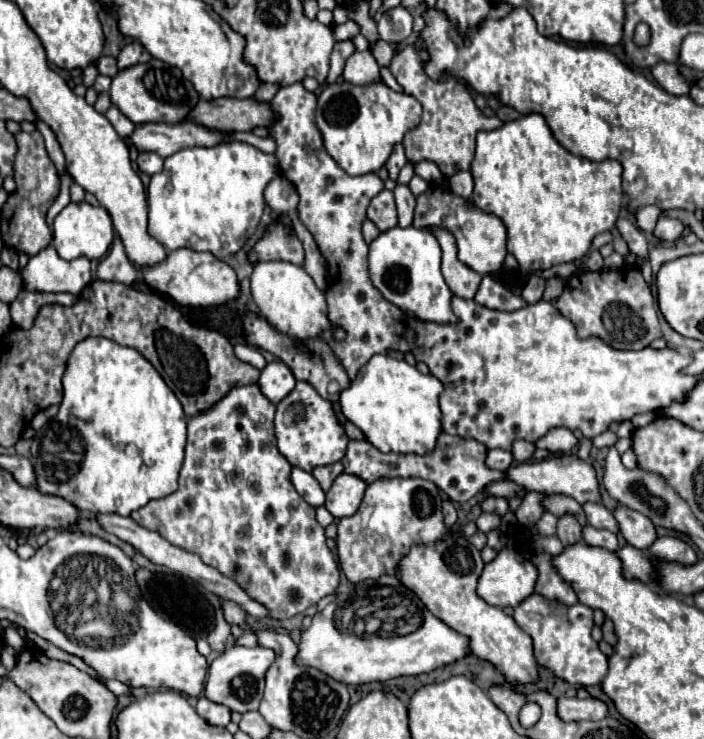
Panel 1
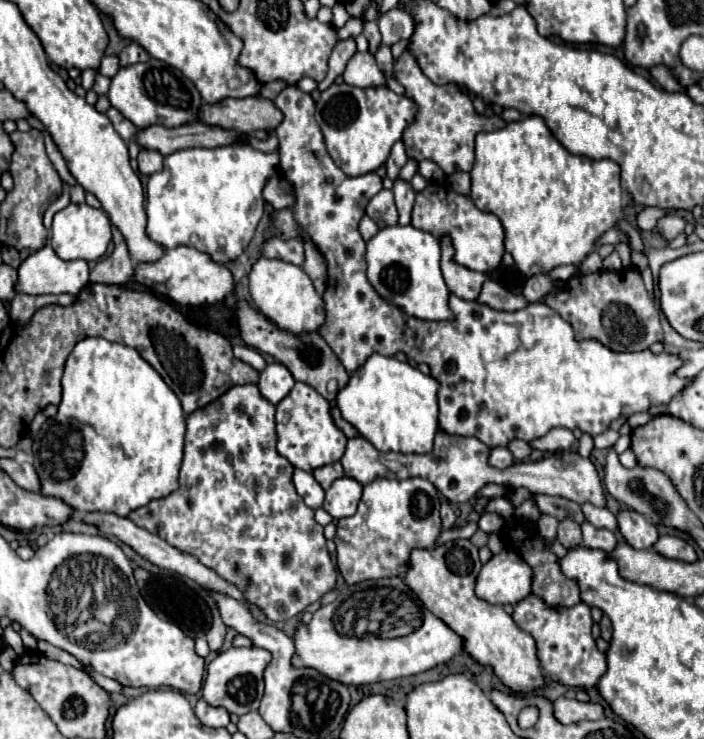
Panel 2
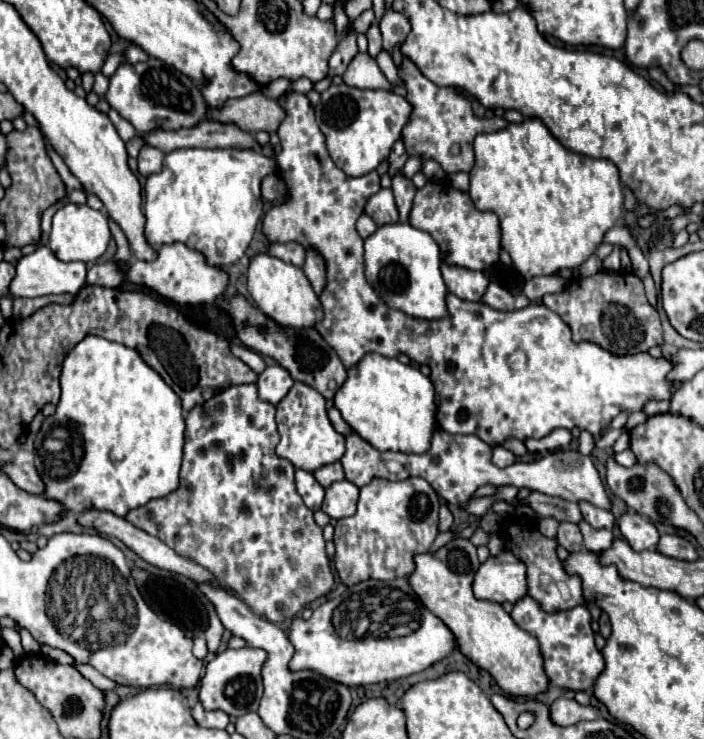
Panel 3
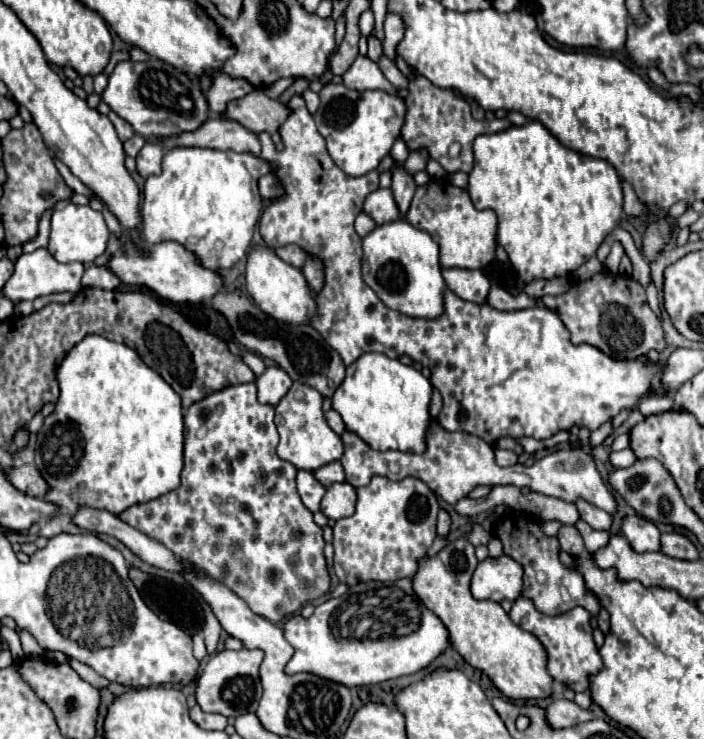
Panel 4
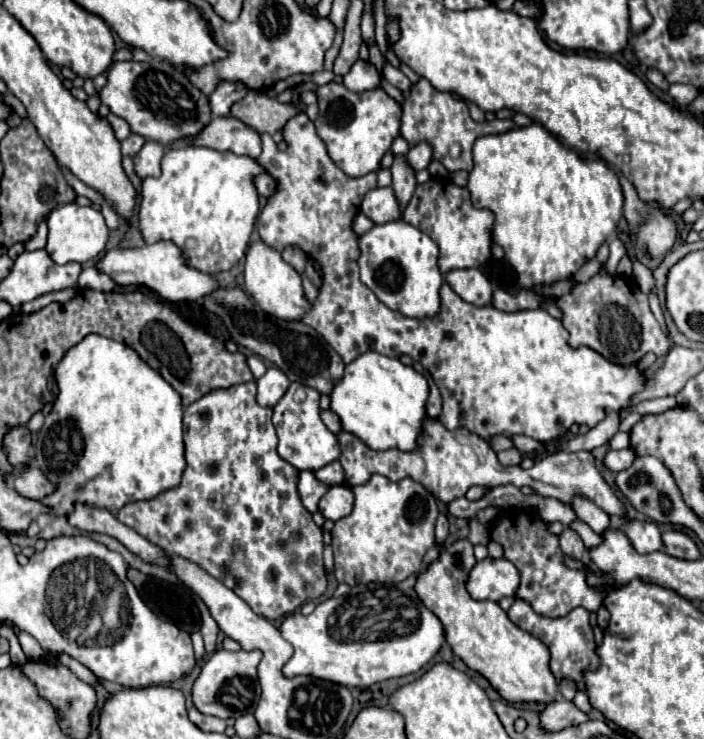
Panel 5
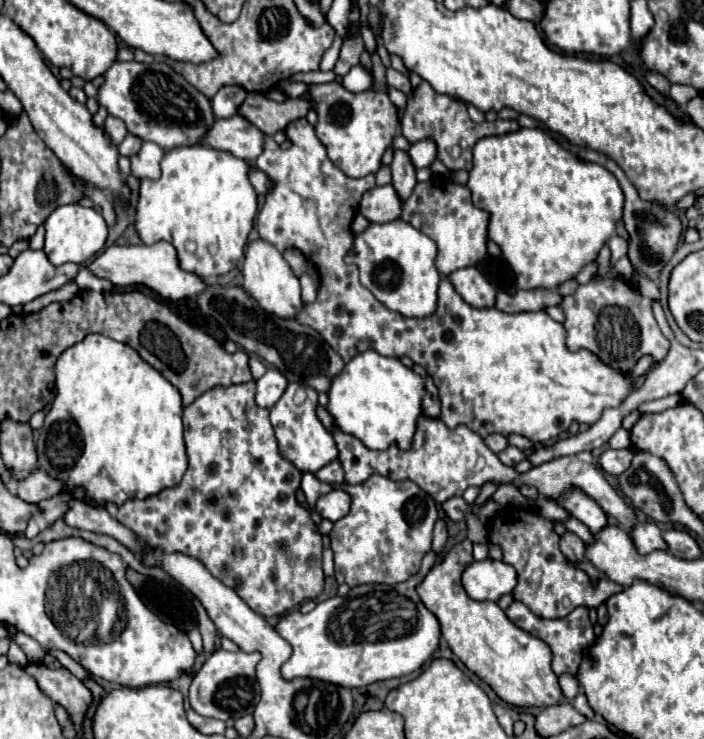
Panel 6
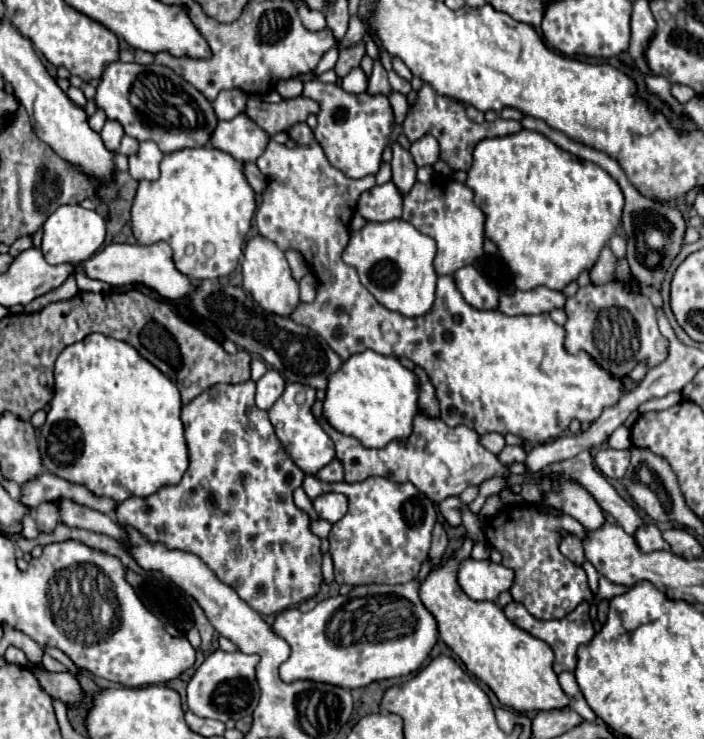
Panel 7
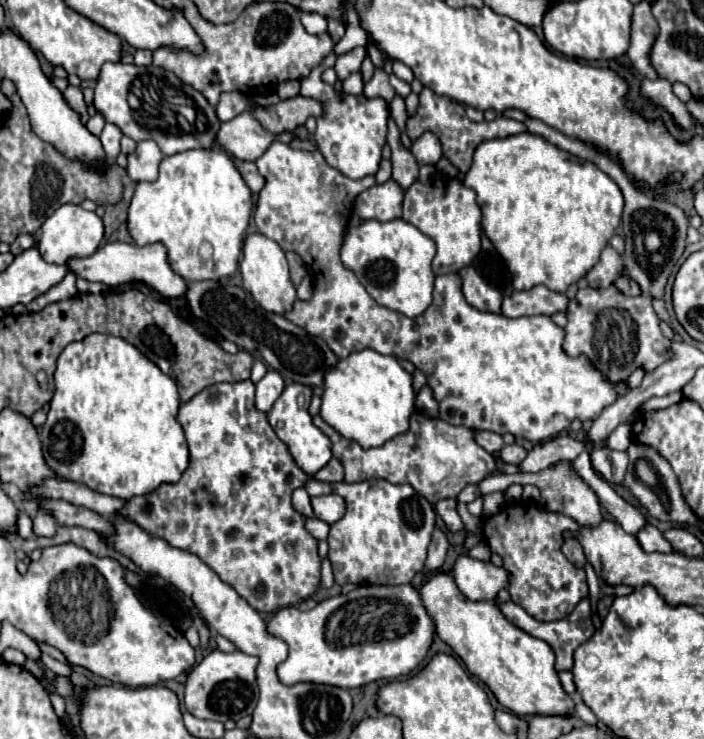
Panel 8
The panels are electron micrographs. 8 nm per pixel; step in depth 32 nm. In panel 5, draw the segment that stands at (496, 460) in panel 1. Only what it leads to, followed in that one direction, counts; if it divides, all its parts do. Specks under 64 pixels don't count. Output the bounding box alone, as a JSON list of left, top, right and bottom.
[498,448,522,466]

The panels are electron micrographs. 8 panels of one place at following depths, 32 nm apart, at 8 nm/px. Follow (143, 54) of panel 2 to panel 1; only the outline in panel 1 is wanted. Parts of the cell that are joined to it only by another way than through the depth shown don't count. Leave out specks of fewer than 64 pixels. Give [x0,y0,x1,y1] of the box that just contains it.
[118,42,151,68]

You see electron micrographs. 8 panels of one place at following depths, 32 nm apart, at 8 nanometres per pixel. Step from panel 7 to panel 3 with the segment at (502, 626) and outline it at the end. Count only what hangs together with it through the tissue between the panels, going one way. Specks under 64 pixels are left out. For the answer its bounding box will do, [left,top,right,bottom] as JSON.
[410,538,550,698]

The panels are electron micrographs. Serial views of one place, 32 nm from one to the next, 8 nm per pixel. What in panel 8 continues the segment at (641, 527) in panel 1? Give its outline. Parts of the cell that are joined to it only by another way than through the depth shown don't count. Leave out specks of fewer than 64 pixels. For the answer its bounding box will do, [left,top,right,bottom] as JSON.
[636,526,672,554]

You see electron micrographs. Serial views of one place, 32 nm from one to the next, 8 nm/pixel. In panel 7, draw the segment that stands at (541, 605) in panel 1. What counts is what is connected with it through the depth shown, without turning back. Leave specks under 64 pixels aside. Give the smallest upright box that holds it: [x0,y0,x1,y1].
[504,602,594,674]

